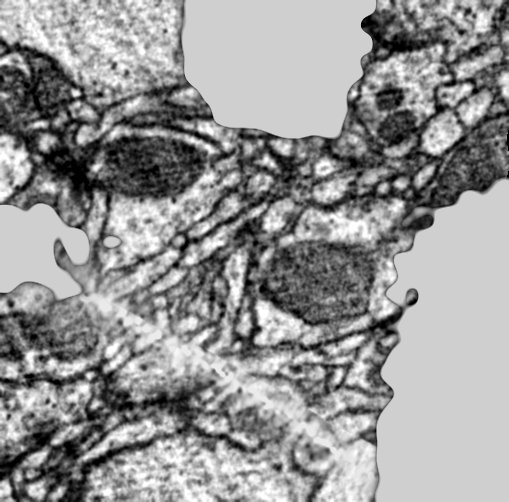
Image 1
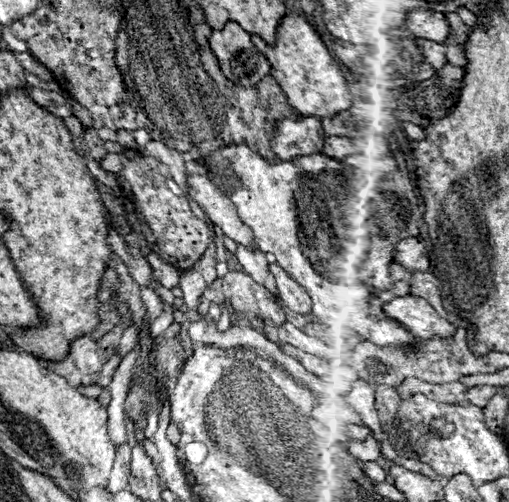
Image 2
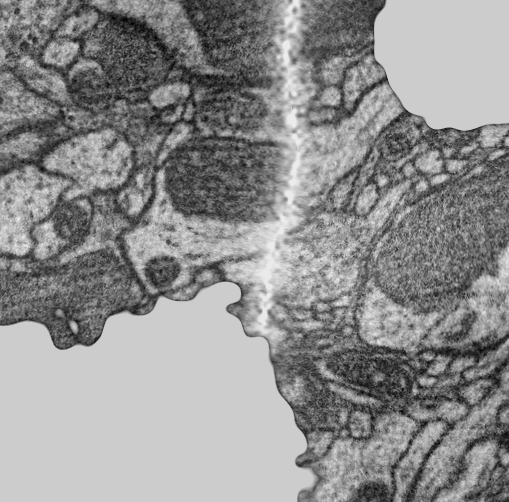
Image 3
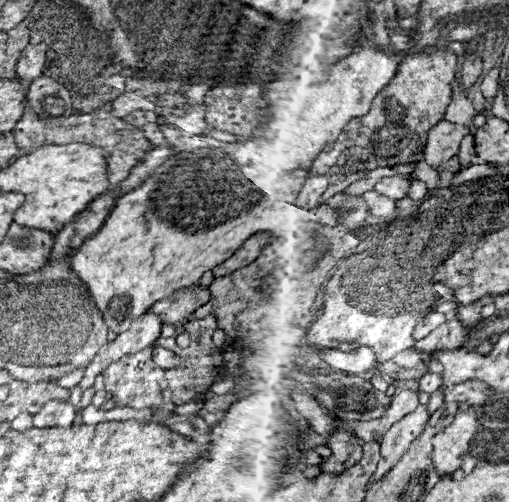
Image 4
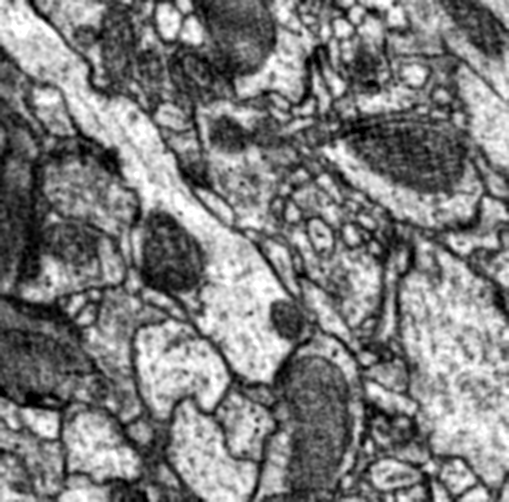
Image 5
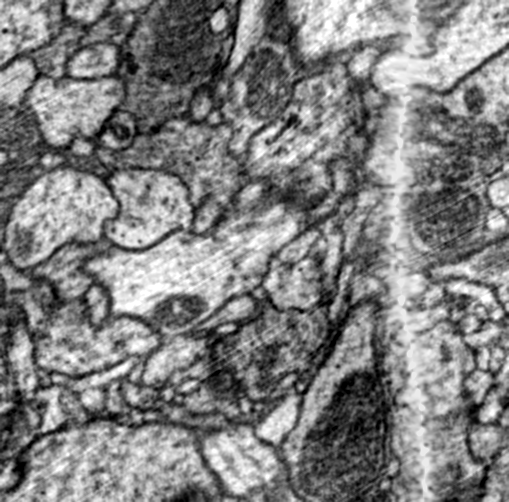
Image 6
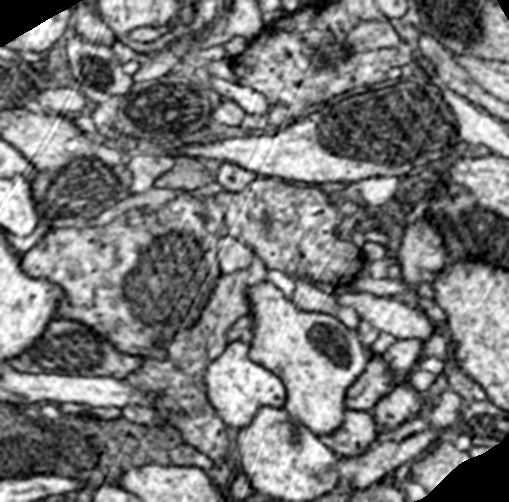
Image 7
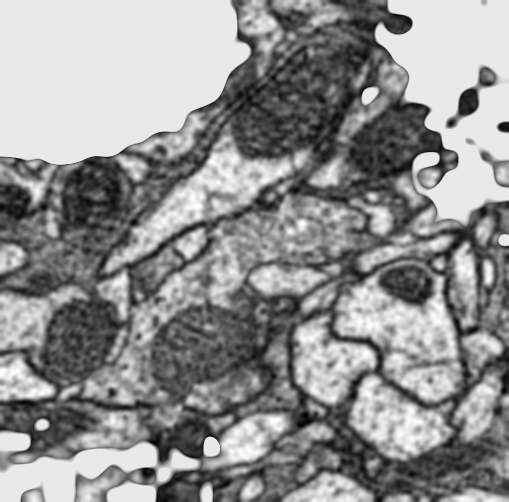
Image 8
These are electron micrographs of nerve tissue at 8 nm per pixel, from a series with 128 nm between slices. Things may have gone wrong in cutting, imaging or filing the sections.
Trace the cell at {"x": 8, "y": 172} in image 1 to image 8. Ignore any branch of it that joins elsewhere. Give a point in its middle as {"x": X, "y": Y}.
{"x": 328, "y": 368}

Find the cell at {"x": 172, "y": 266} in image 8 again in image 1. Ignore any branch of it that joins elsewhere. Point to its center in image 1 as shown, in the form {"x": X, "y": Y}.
{"x": 261, "y": 184}

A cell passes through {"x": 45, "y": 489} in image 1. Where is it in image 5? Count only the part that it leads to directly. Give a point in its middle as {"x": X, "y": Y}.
{"x": 455, "y": 472}

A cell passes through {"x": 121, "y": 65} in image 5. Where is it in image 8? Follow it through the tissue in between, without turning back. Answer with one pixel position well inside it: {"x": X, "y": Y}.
{"x": 67, "y": 334}

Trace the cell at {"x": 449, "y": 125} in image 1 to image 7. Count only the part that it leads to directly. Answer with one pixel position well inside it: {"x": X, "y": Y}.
{"x": 59, "y": 99}

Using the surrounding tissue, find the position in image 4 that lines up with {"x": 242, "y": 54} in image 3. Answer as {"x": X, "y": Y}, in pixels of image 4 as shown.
{"x": 166, "y": 70}

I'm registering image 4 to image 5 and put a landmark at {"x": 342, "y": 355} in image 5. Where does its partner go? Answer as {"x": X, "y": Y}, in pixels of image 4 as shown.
{"x": 80, "y": 360}

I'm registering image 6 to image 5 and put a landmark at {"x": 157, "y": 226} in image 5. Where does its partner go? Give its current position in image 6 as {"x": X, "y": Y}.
{"x": 286, "y": 187}

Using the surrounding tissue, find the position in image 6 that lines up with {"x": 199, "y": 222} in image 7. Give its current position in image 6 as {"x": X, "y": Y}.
{"x": 332, "y": 216}

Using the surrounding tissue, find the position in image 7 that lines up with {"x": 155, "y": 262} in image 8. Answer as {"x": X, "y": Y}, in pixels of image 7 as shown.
{"x": 188, "y": 172}

